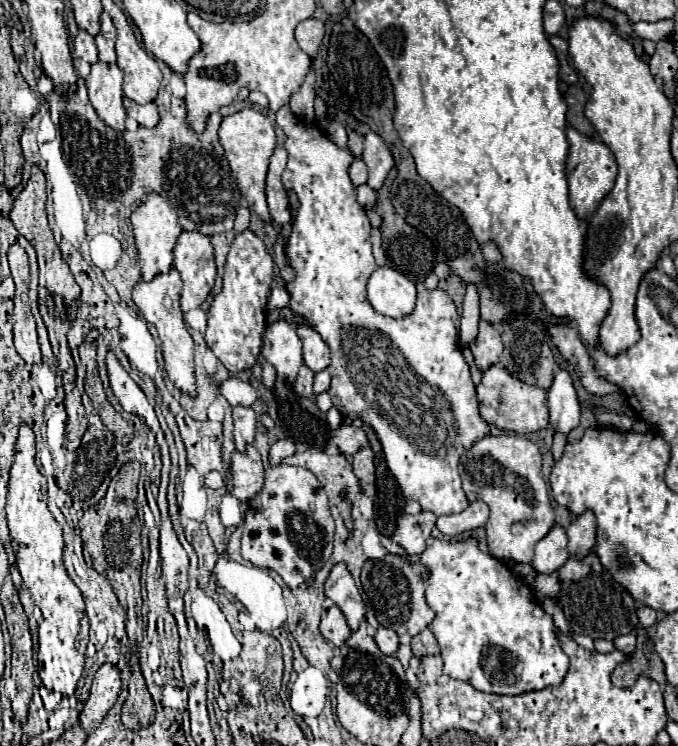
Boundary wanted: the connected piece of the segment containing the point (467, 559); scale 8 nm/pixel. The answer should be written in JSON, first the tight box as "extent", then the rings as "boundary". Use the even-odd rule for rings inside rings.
{"extent":[422,538,568,696],"boundary":[[[428,538],[426,550],[422,552],[422,564],[430,570],[426,580],[426,602],[436,612],[436,618],[428,628],[440,644],[446,676],[470,682],[480,692],[506,696],[556,686],[564,680],[568,672],[568,656],[556,640],[552,618],[536,604],[530,586],[518,580],[504,562],[480,552],[472,538],[456,544]]]}

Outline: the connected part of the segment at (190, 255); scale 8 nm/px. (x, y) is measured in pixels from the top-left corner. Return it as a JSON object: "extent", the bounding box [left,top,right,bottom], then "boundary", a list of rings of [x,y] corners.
{"extent":[174,230,216,312],"boundary":[[[184,230],[174,248],[174,266],[184,282],[180,294],[182,312],[198,308],[210,294],[216,278],[210,238],[196,230]]]}

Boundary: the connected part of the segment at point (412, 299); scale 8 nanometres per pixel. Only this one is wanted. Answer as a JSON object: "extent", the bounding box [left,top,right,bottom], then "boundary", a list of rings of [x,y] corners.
{"extent":[368,266,416,318],"boundary":[[[382,266],[368,280],[368,300],[372,308],[390,318],[404,318],[416,306],[416,284],[404,274]]]}

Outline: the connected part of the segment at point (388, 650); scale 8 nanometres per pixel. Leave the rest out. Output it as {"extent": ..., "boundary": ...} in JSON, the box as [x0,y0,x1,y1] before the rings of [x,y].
{"extent":[374,626,398,656],"boundary":[[[380,626],[380,628],[376,630],[374,640],[376,640],[378,648],[380,648],[384,654],[388,654],[388,656],[392,656],[392,654],[396,652],[396,648],[398,648],[398,634],[396,634],[392,628]]]}

